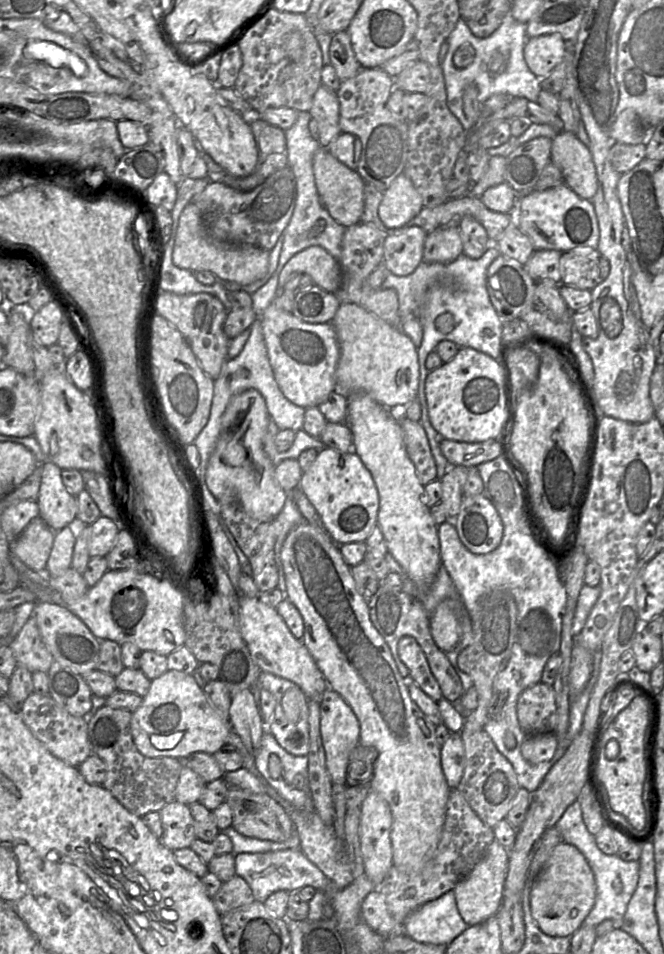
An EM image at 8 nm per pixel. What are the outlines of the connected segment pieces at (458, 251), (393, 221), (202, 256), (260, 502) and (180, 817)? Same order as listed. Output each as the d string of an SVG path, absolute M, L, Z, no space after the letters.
M446 226L427 234L423 249L426 262L450 263L463 254L459 227Z
M402 173L384 192L379 206L379 217L390 229L403 228L422 208L422 196L411 180Z
M189 202L179 218L172 261L181 269L192 272L210 271L222 281L248 285L266 275L269 266L269 251L248 244L217 242L205 229L198 207L193 202Z
M256 389L235 394L221 418L221 432L206 467L206 484L219 503L240 504L252 518L272 521L280 513L288 493L274 477L275 465L265 454L263 438L270 416L265 399Z
M174 800L160 810L160 815L163 845L171 851L189 848L196 839L194 819L189 805Z

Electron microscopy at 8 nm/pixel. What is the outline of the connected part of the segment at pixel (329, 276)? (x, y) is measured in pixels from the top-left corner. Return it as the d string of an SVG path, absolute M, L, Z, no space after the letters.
M318 246L309 247L293 256L282 269L278 280L278 294L292 274L309 275L315 286L335 293L342 281L339 261Z

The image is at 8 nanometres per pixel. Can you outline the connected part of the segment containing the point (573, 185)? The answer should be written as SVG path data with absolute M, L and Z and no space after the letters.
M561 131L552 141L551 162L562 172L565 184L579 197L592 200L597 192L598 182L592 153L575 133Z

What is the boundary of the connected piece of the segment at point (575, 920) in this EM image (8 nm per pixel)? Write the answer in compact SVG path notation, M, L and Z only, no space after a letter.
M560 842L531 884L530 908L539 928L550 936L571 937L588 916L595 898L596 882L588 861L575 846Z

